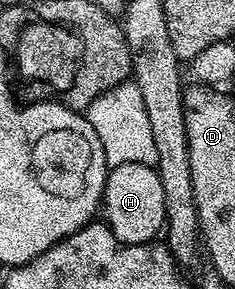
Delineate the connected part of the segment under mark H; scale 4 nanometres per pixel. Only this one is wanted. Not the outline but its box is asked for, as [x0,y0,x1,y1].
[102,162,167,245]

